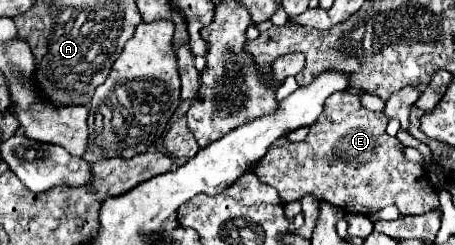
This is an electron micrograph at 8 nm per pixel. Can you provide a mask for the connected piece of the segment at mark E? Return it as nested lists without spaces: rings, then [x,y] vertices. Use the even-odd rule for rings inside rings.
[[[337,91],[325,101],[323,115],[319,115],[319,119],[311,125],[307,139],[299,143],[291,143],[285,137],[277,139],[275,147],[269,147],[267,155],[261,159],[255,173],[261,183],[275,187],[283,201],[295,201],[301,199],[305,193],[311,193],[319,201],[329,201],[341,207],[345,213],[361,213],[361,215],[377,213],[391,203],[399,207],[401,215],[419,215],[431,209],[439,209],[437,191],[427,183],[423,167],[407,161],[401,155],[403,145],[399,143],[397,137],[389,137],[385,133],[385,127],[387,127],[385,113],[367,111],[359,105],[357,95]]]

